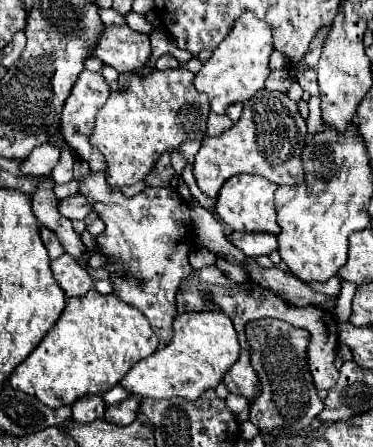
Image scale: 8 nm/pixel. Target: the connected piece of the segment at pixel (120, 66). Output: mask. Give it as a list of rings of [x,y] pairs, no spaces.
[[[106,26],[94,56],[118,72],[136,72],[142,70],[152,56],[150,38],[128,26]]]

